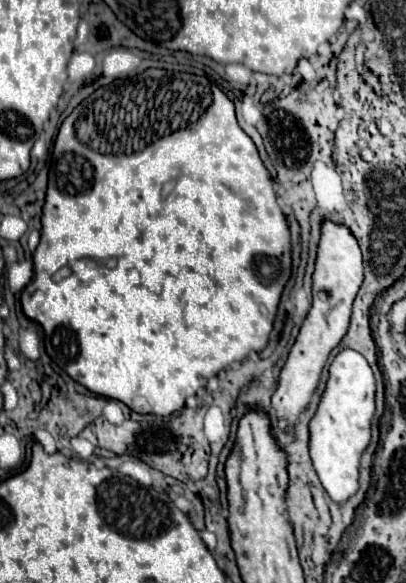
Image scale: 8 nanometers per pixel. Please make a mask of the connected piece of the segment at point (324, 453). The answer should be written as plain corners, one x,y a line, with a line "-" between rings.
345,349
331,363
327,389
321,397
315,417
309,423
311,431
309,449
313,467
329,497
339,505
351,499
359,489
359,459
371,439
373,415
375,415
373,371
361,353

